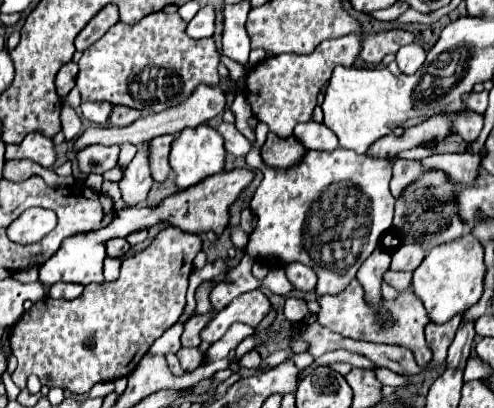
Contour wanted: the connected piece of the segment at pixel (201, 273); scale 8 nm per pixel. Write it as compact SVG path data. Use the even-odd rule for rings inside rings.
M223 260L207 263L203 268L194 268L189 277L189 286L186 294L186 306L183 314L191 314L196 308L195 292L197 287L204 281L211 280L214 276L227 271L228 268Z

